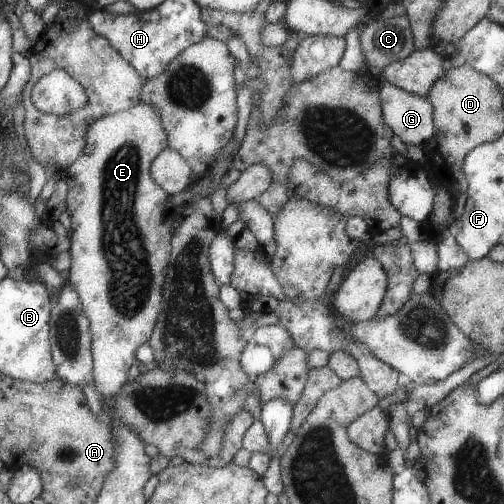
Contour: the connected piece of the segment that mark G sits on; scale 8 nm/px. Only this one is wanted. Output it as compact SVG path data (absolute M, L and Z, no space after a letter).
M382 82L378 97L384 122L403 144L426 146L433 140L435 130L430 99L387 82Z

